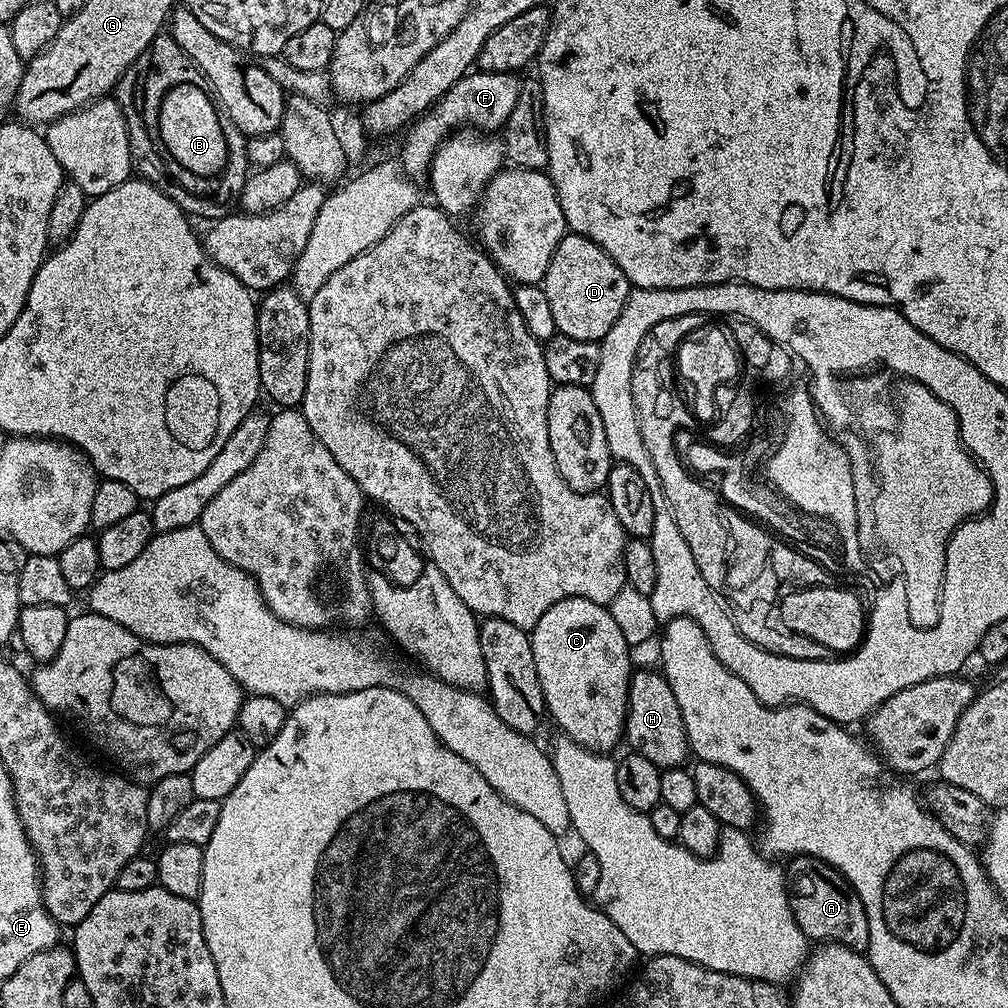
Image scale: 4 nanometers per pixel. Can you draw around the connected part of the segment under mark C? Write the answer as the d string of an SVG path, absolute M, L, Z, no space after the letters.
M566 598L562 602L554 602L554 606L550 606L550 610L546 610L546 614L542 614L542 618L538 618L538 622L530 629L532 638L532 649L534 650L534 666L538 670L538 691L544 695L544 704L548 707L548 712L552 715L554 723L560 727L559 731L563 735L568 736L574 743L588 748L591 752L603 752L605 754L611 753L612 747L616 743L625 739L624 723L628 717L628 687L632 681L632 674L634 665L632 665L632 656L630 645L626 638L622 636L622 631L619 630L618 625L614 622L609 609L603 604L595 604L586 598Z

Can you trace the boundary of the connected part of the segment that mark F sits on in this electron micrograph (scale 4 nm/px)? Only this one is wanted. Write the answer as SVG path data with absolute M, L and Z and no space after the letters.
M469 71L403 133L404 145L398 155L402 171L412 180L423 181L432 166L434 154L457 129L473 128L481 134L499 133L510 118L510 110L514 110L514 102L518 102L521 87L521 77L514 72Z

